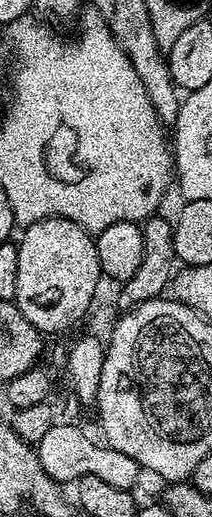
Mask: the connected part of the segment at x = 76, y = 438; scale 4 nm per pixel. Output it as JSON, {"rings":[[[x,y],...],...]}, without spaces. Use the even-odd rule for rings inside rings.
{"rings":[[[56,424],[48,428],[44,440],[36,444],[36,449],[44,472],[48,472],[48,476],[59,484],[74,484],[83,476],[100,476],[100,480],[112,484],[112,488],[133,491],[138,482],[138,474],[140,475],[138,462],[132,460],[132,456],[124,456],[124,452],[99,442],[93,442],[78,426]]]}

